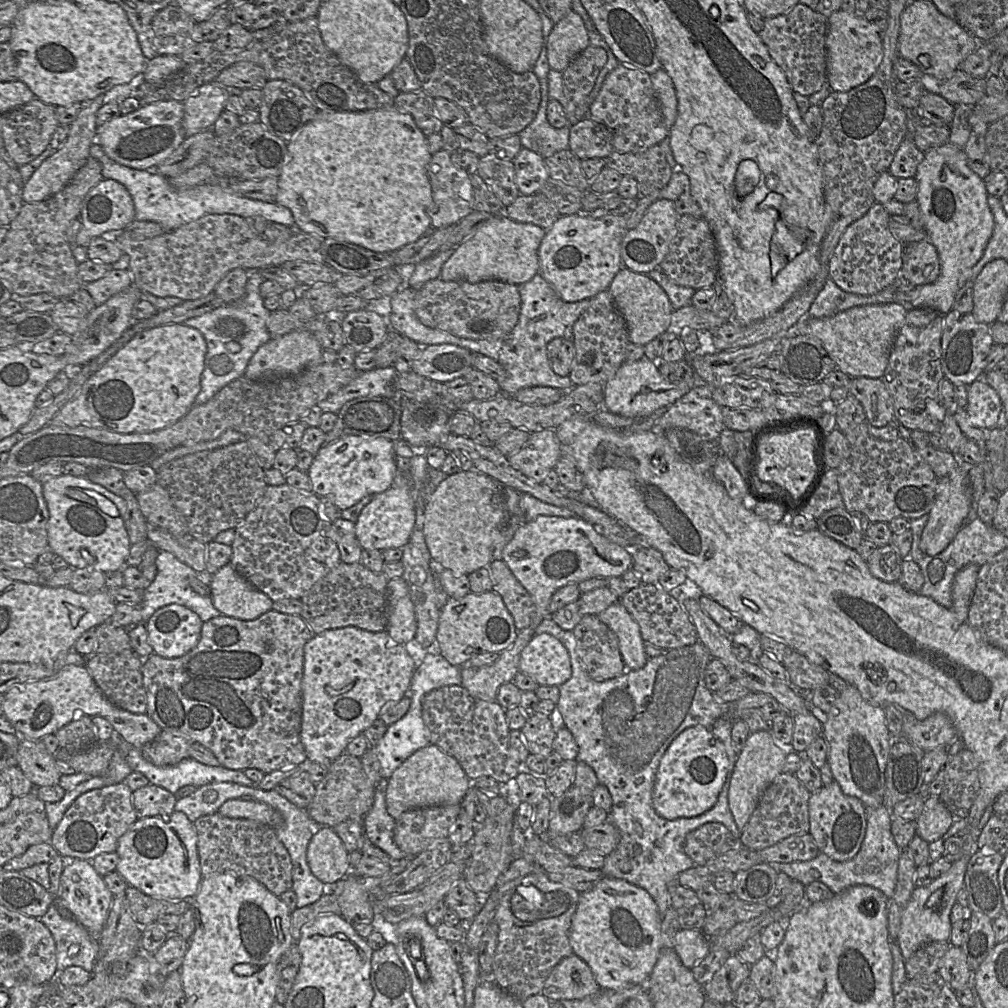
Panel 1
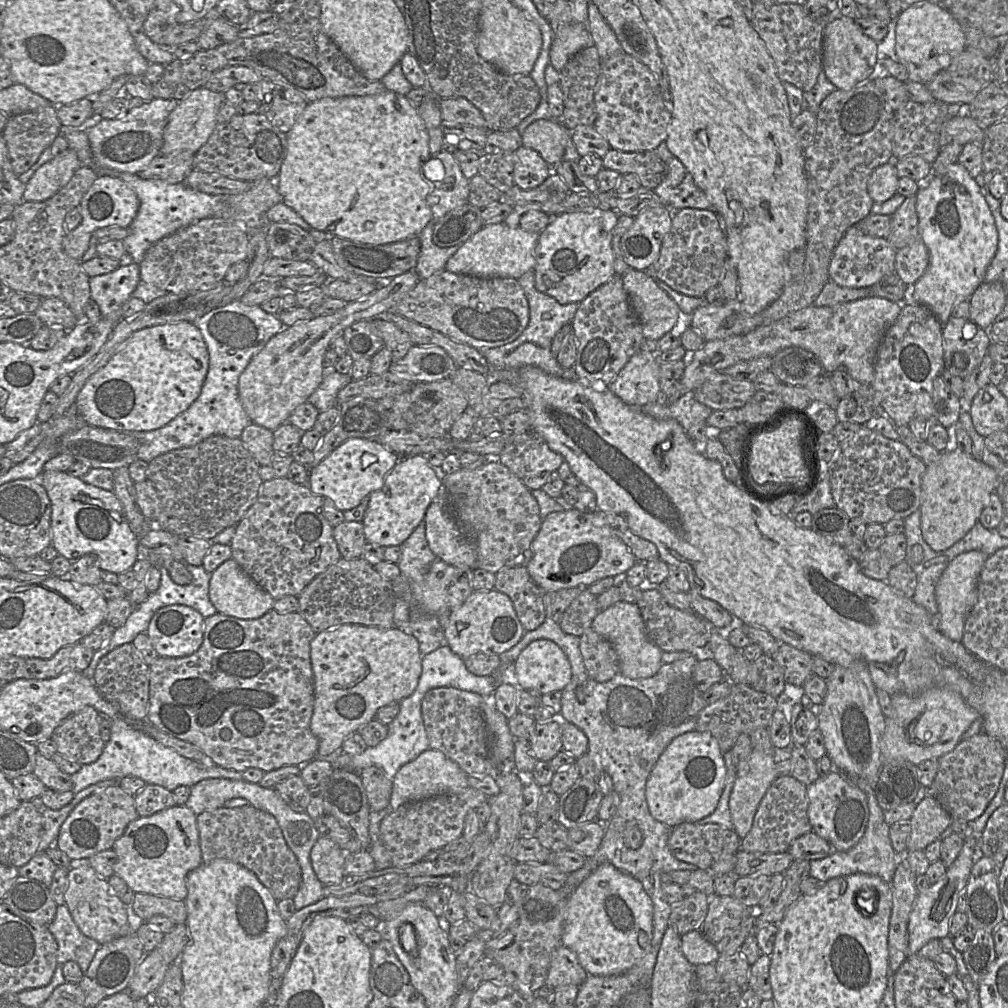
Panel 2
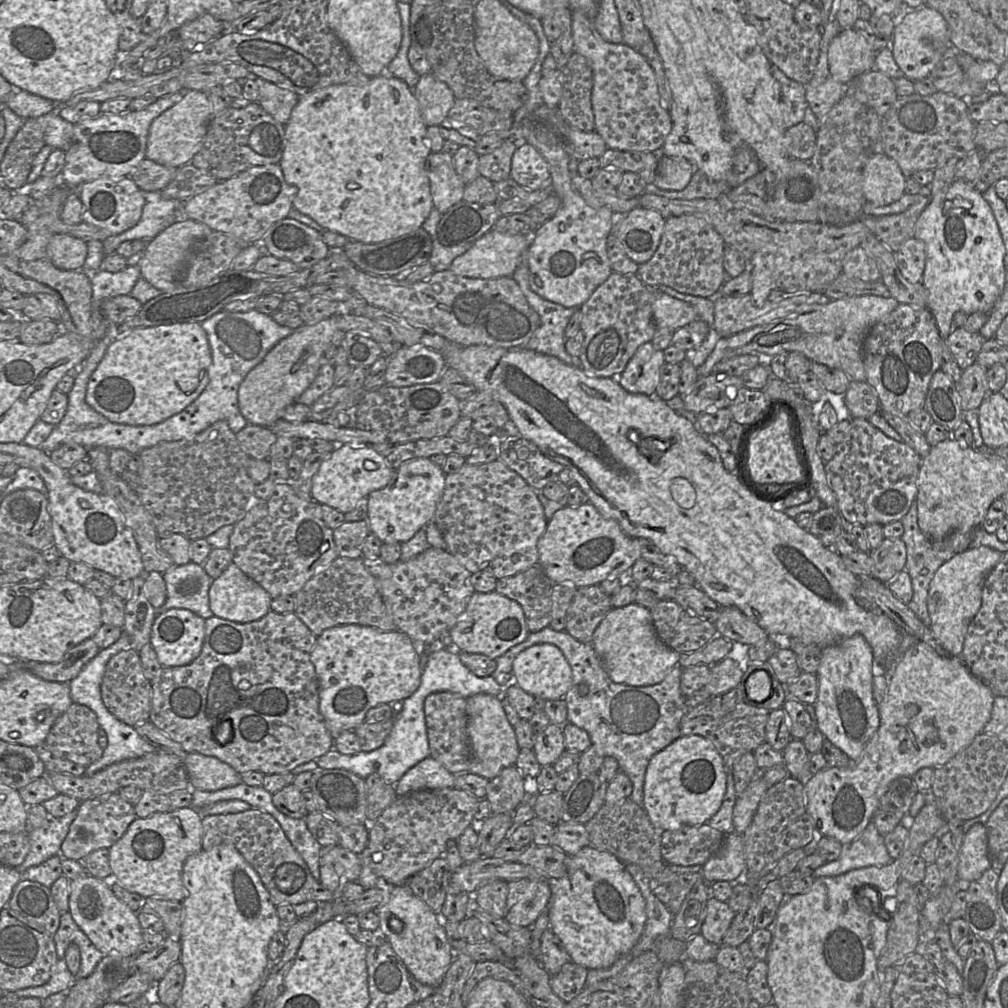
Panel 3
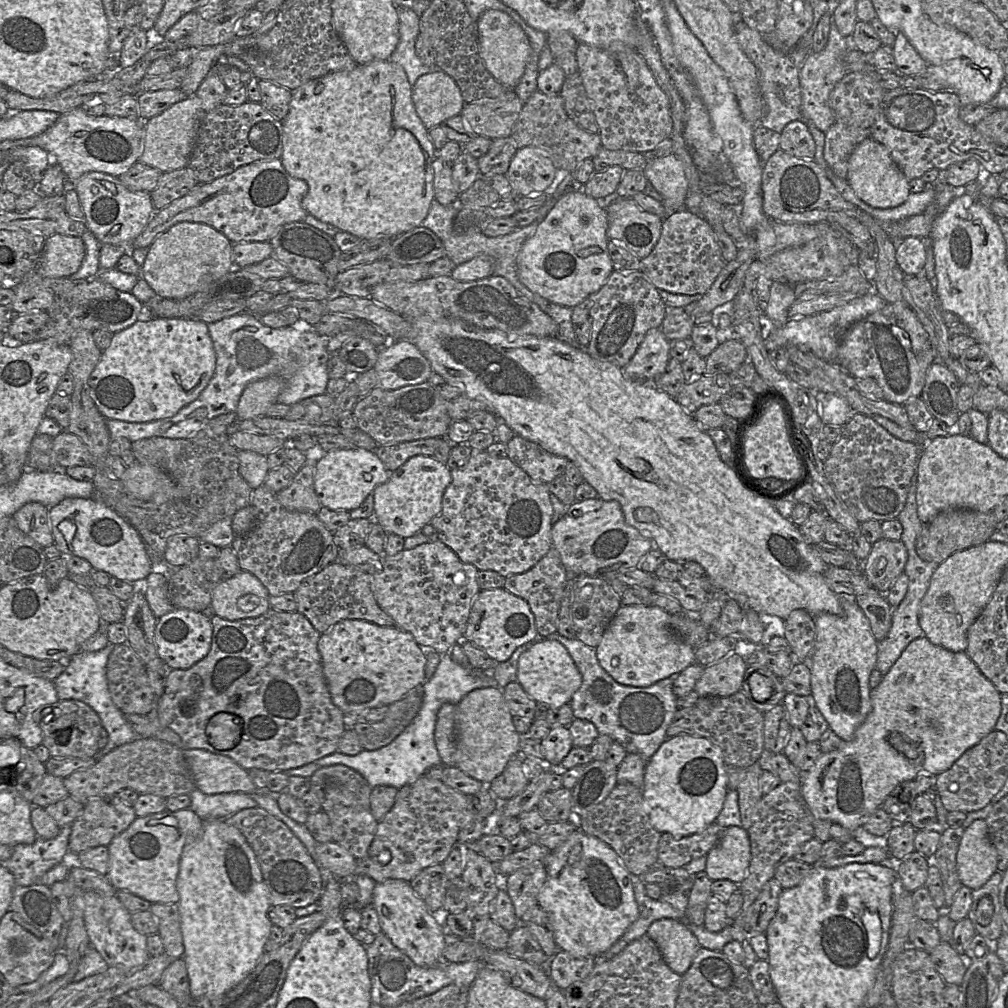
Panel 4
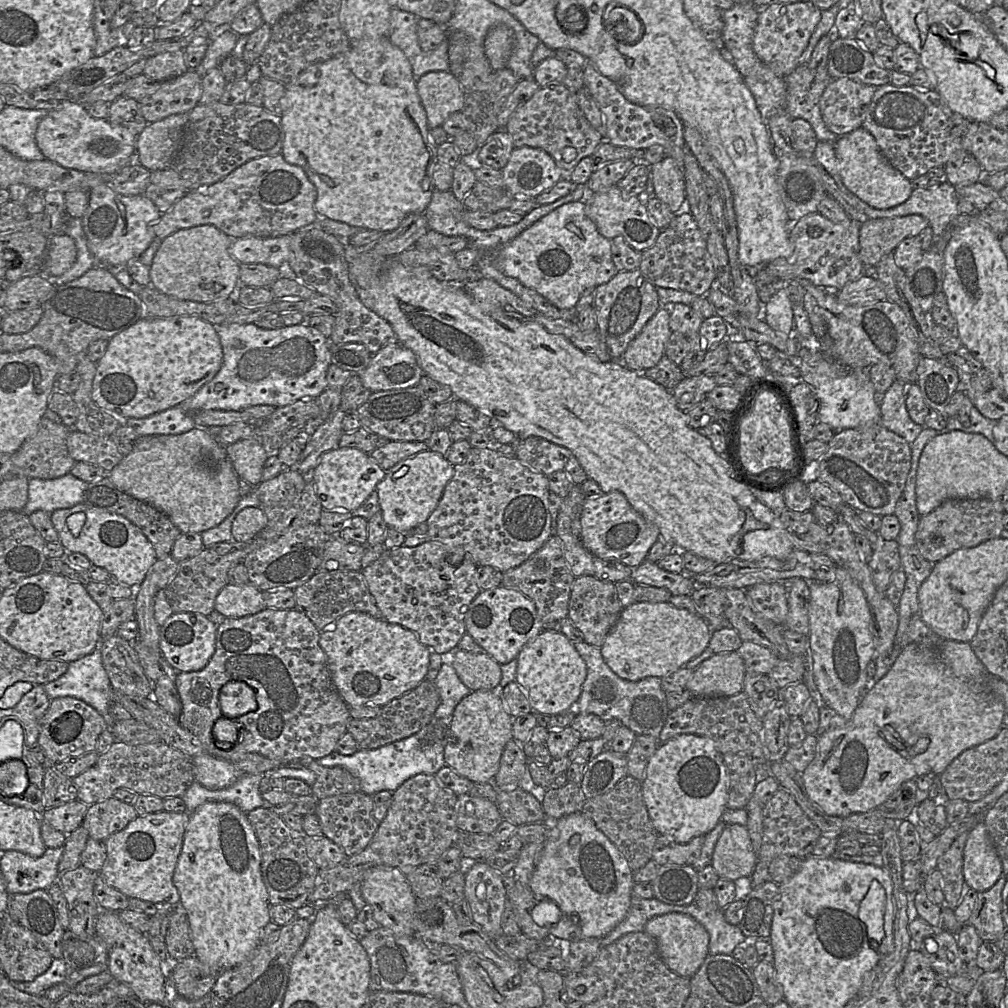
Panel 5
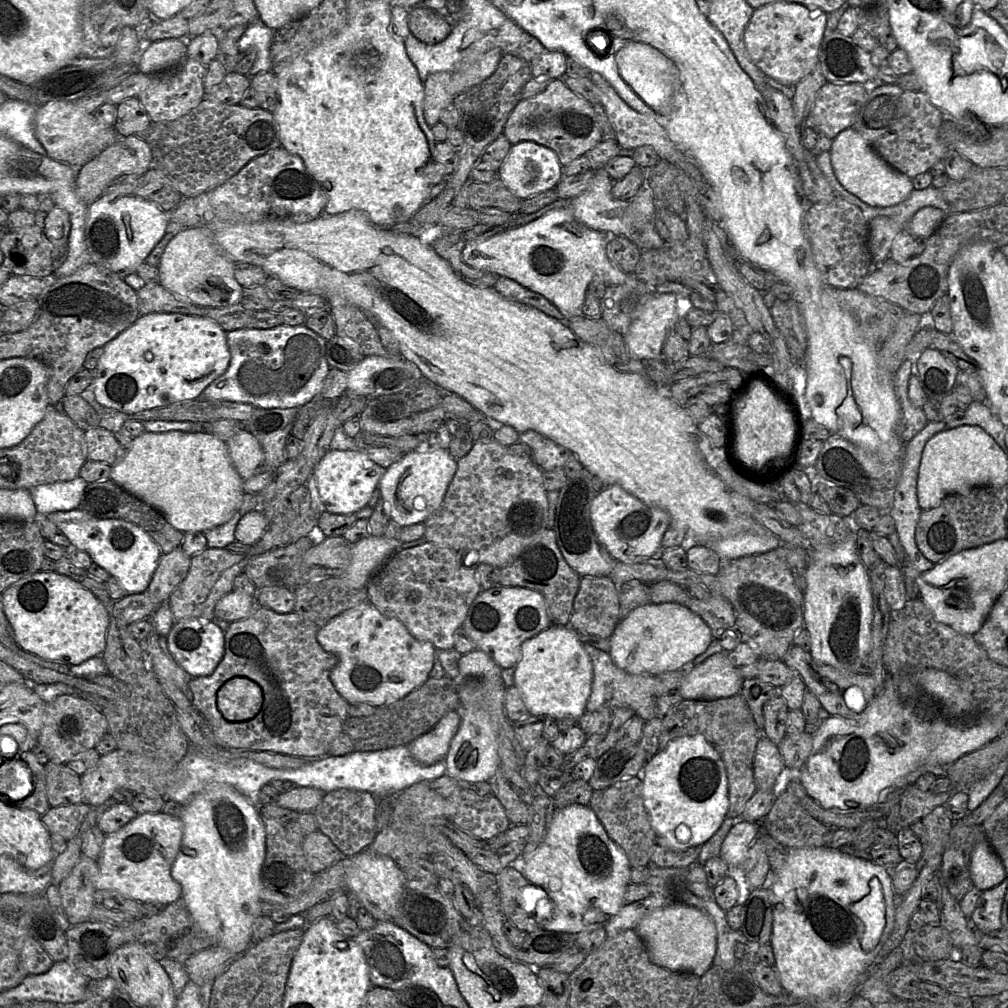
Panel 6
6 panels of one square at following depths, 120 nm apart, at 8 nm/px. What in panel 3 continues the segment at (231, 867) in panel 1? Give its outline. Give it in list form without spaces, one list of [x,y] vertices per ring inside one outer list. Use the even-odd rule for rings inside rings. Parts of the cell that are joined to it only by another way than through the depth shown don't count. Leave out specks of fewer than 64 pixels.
[[[251,808],[250,810],[233,814],[205,816],[202,819],[202,850],[209,851],[222,843],[231,843],[234,845],[245,860],[253,867],[269,892],[271,902],[276,907],[285,904],[298,905],[307,901],[325,903],[334,901],[336,898],[342,898],[326,889],[313,877],[306,862],[293,847],[281,825],[269,813]]]

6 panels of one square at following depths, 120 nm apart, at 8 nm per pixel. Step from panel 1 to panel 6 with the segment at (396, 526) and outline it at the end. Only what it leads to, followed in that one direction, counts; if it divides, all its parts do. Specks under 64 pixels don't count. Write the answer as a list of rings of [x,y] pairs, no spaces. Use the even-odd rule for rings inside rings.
[[[420,447],[404,454],[385,470],[379,481],[386,514],[402,527],[424,523],[442,504],[456,470],[457,460],[448,449]]]

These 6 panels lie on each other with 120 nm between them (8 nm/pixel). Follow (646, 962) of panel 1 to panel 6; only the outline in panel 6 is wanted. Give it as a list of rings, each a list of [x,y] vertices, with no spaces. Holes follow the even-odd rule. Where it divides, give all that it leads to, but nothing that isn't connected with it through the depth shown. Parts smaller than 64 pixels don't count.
[[[571,804],[561,809],[556,809],[542,842],[532,853],[523,853],[523,875],[528,885],[523,889],[523,894],[528,890],[544,890],[548,897],[536,898],[533,907],[534,918],[542,917],[541,928],[547,931],[566,932],[578,934],[588,926],[602,924],[616,915],[624,904],[624,894],[630,884],[631,865],[625,852],[608,836],[602,823],[595,812],[589,807],[580,804]]]

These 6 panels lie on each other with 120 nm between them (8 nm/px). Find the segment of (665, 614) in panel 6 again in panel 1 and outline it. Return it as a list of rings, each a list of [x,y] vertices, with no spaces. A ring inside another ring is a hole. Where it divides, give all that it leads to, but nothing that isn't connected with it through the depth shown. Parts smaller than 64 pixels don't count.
[[[618,601],[600,612],[598,618],[617,636],[619,650],[625,665],[631,670],[645,666],[648,657],[638,623]]]

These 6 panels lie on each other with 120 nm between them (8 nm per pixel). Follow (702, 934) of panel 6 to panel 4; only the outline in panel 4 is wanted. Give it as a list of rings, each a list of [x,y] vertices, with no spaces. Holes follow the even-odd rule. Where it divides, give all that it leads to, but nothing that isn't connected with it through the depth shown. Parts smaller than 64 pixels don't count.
[[[673,919],[654,921],[647,935],[658,946],[667,966],[681,976],[687,972],[701,948],[689,928]]]

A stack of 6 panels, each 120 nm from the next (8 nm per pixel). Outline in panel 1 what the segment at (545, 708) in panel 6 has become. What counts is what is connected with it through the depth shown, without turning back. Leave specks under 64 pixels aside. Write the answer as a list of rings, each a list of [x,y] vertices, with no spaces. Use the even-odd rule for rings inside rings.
[[[547,633],[534,635],[520,654],[519,671],[539,686],[560,686],[572,674],[565,646]]]

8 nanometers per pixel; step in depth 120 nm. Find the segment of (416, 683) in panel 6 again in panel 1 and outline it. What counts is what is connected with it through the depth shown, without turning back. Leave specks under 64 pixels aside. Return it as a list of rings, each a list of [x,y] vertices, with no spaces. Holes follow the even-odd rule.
[[[355,626],[328,629],[315,634],[304,646],[301,742],[307,760],[331,763],[345,753],[347,744],[380,718],[384,709],[408,695],[416,665],[405,648],[387,631],[372,632]]]

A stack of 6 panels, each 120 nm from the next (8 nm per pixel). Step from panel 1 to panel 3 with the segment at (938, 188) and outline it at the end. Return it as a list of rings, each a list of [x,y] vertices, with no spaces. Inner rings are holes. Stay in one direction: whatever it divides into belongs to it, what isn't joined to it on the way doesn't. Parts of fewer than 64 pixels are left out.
[[[955,179],[945,194],[943,200],[930,200],[923,212],[916,221],[914,237],[922,240],[926,247],[926,264],[921,283],[927,292],[927,308],[932,313],[939,333],[943,339],[946,339],[953,329],[952,318],[957,311],[965,312],[970,315],[974,312],[983,312],[989,314],[998,298],[1001,296],[1005,286],[1005,245],[1001,237],[997,221],[988,202],[983,198],[982,193],[978,192],[971,181]]]

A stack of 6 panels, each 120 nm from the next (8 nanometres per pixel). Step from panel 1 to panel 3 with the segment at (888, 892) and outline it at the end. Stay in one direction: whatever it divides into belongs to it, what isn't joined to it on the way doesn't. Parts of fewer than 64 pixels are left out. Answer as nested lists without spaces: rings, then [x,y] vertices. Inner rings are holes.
[[[871,820],[863,832],[848,846],[845,847],[838,859],[825,863],[814,870],[812,876],[835,877],[844,874],[853,869],[864,868],[868,866],[885,866],[892,861],[884,843],[884,836],[878,832]]]

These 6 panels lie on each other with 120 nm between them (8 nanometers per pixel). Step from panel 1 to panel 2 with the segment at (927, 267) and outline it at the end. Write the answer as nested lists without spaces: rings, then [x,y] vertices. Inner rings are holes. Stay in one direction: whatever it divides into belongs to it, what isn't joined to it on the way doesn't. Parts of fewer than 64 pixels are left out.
[[[921,240],[897,250],[895,271],[904,284],[915,284],[929,264],[929,250]]]

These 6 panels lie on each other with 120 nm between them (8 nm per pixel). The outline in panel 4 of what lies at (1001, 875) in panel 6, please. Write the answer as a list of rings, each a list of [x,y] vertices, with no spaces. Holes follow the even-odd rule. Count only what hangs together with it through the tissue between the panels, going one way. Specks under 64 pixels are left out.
[[[976,819],[964,831],[957,852],[957,871],[960,882],[972,890],[982,887],[997,870],[997,851],[988,836],[984,819]]]

